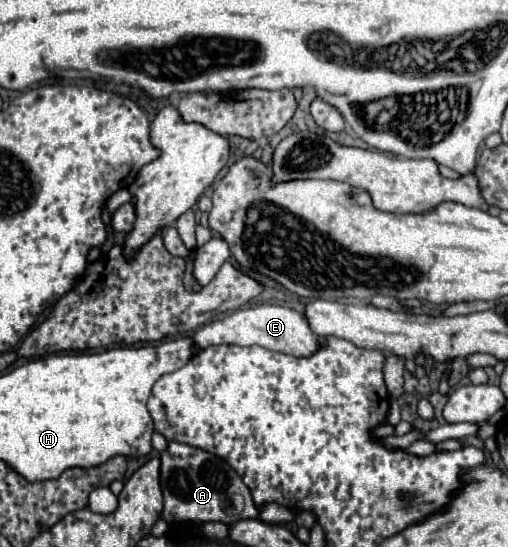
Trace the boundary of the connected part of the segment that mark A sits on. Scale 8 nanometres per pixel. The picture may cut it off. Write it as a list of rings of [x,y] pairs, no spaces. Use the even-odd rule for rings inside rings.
[[[170,442],[168,448],[160,454],[160,460],[162,460],[160,484],[162,484],[162,492],[164,492],[162,518],[168,524],[176,524],[176,522],[234,524],[238,520],[258,518],[258,506],[254,506],[248,486],[242,482],[238,472],[234,468],[230,468],[218,456],[214,456],[206,450],[182,444],[182,442]],[[234,494],[240,494],[244,498],[244,508],[238,514],[232,514],[234,512],[234,508],[232,508]]]

